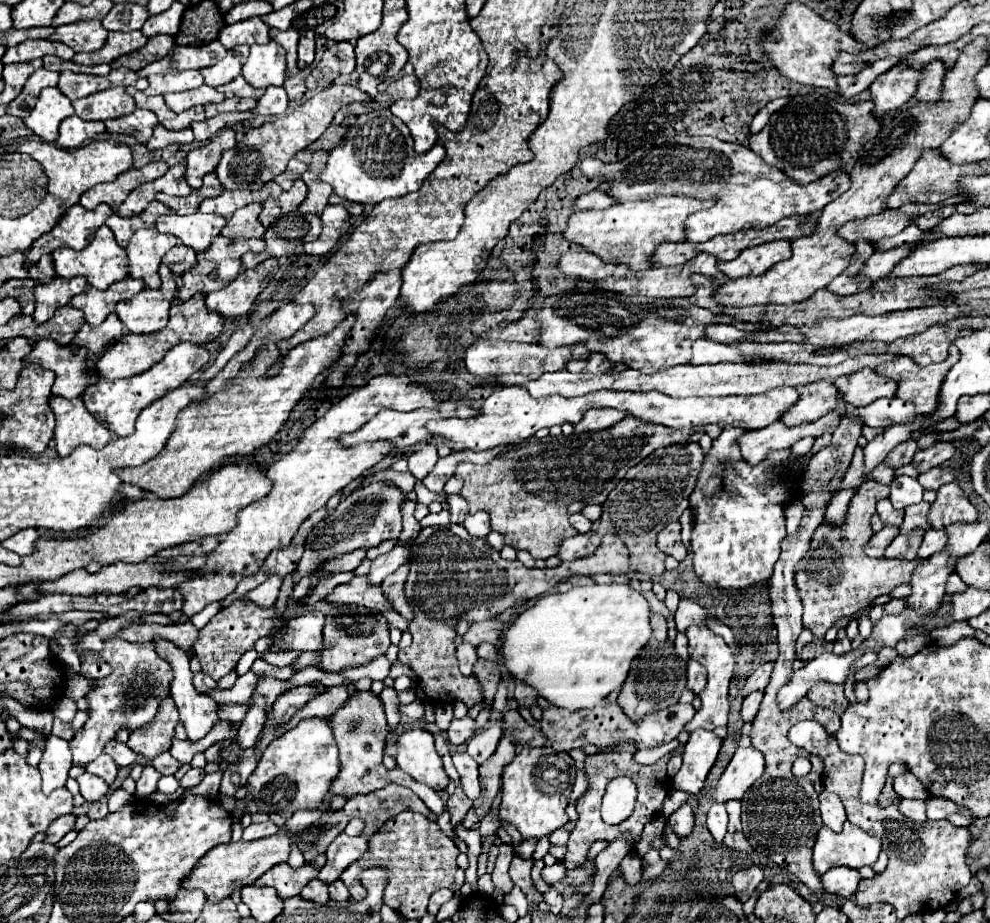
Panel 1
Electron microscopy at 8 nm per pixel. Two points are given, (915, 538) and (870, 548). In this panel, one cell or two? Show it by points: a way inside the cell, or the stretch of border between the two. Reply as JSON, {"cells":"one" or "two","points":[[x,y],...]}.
{"cells":"two","points":[[884,556],[885,549],[887,549],[887,547],[891,544],[891,541],[895,539],[895,537],[898,534],[900,534]]}

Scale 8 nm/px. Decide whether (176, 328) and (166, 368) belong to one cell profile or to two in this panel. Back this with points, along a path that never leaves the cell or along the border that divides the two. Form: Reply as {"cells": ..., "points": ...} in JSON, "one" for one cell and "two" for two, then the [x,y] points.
{"cells":"two","points":[[128,377],[139,375],[139,373],[143,373],[143,371],[147,371],[147,369],[159,363],[180,342],[190,341],[197,345],[205,345]]}

